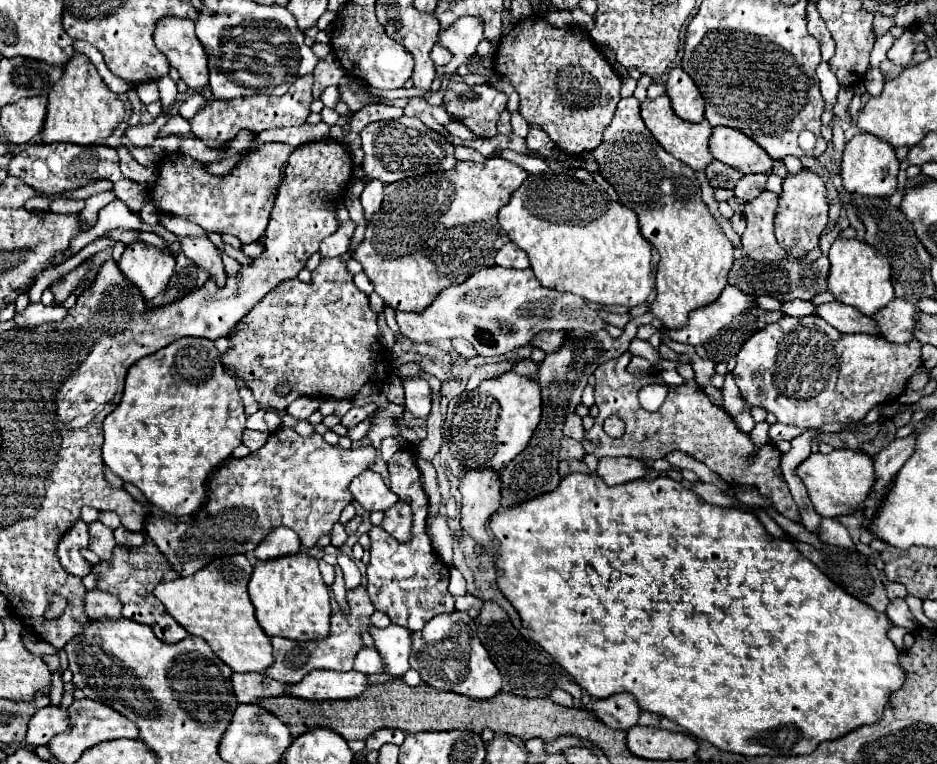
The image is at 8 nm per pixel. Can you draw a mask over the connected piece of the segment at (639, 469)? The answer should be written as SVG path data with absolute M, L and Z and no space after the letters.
M600 458L596 474L608 484L624 484L630 480L638 480L646 474L644 464L634 458Z

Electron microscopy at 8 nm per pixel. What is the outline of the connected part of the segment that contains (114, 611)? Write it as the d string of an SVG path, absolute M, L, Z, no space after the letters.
M98 588L86 594L86 614L90 620L100 620L100 618L120 618L122 616L122 602Z

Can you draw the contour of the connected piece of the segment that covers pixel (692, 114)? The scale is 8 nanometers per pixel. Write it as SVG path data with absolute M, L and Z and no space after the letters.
M676 66L668 74L668 84L666 84L666 94L672 100L674 112L688 122L702 122L704 120L704 98L696 90L696 84L688 74Z

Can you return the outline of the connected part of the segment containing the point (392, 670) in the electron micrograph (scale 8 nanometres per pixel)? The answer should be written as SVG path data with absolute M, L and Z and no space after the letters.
M390 624L388 628L370 630L376 640L376 648L386 662L386 672L392 676L404 676L410 668L408 658L412 650L412 630L404 630L404 626Z

